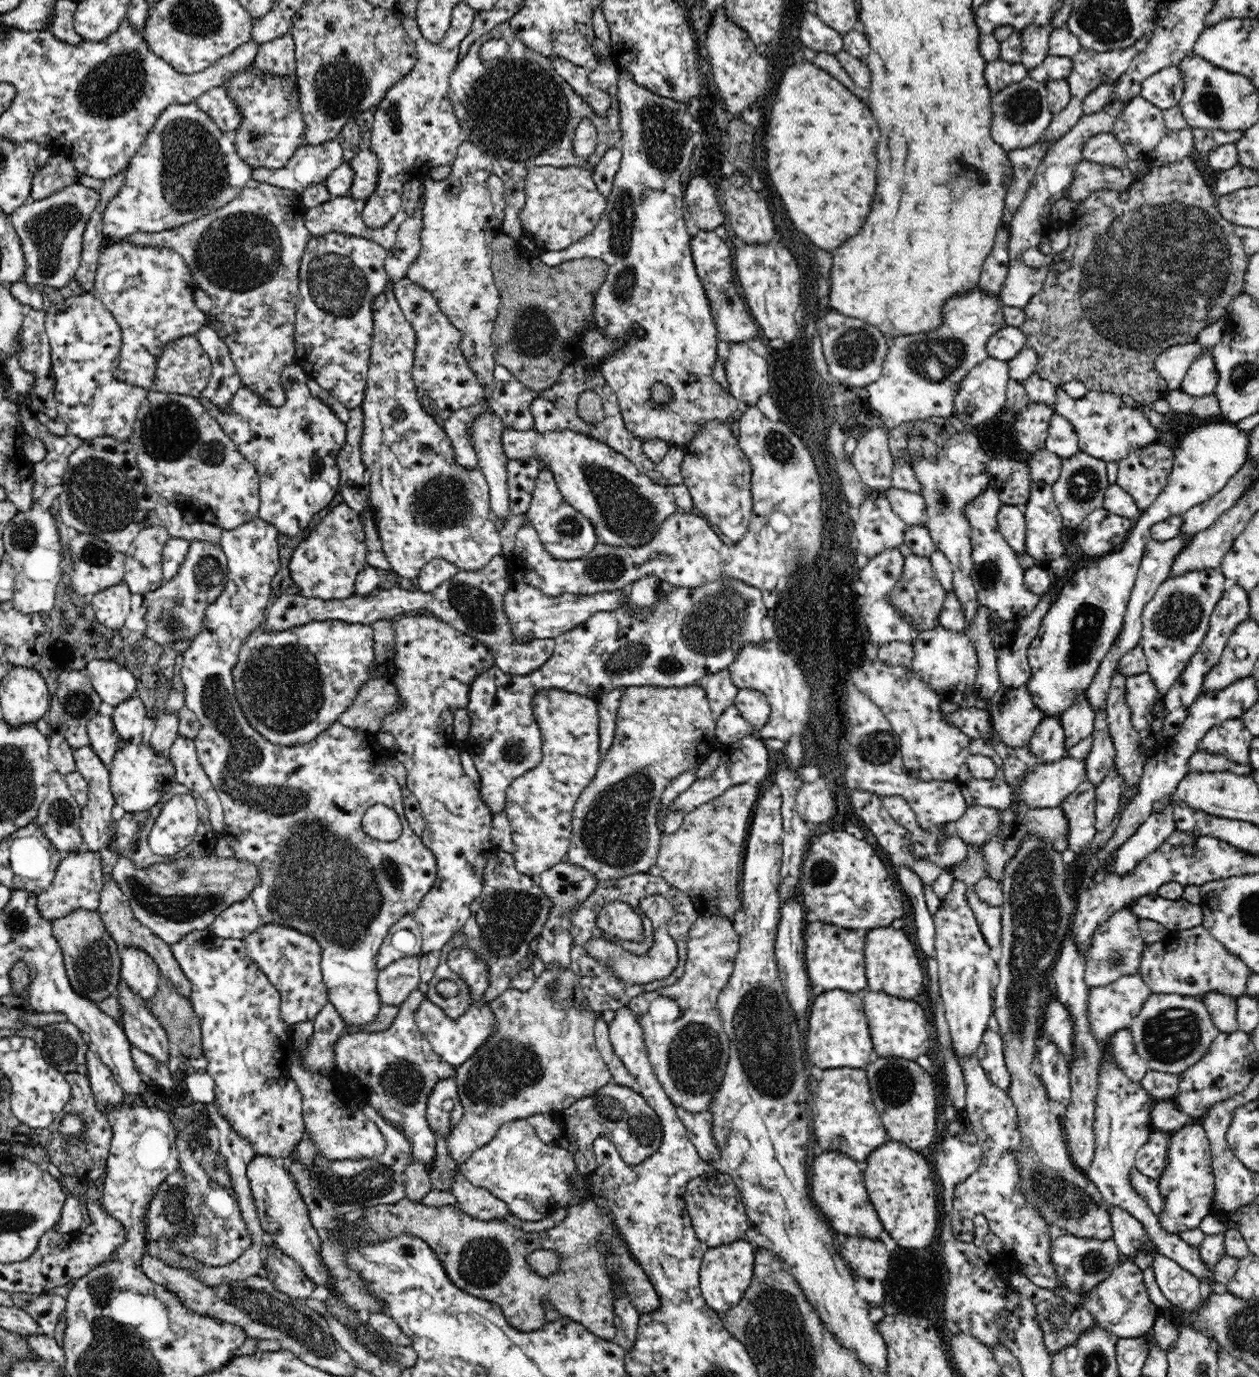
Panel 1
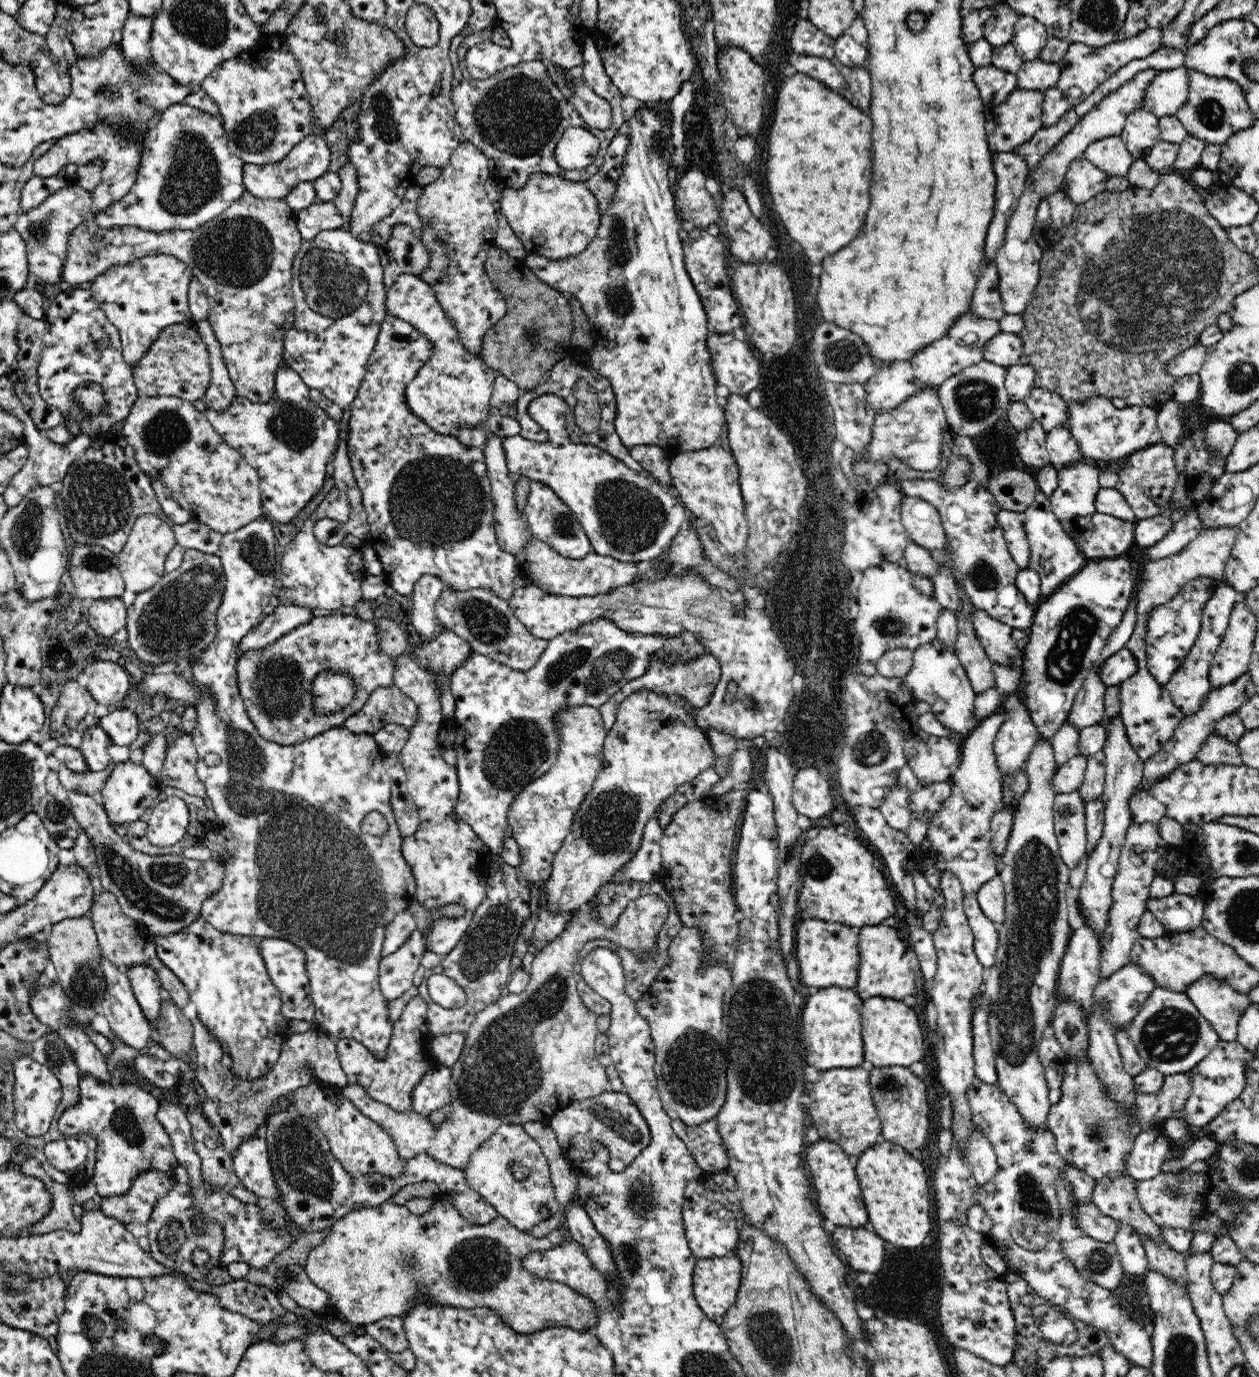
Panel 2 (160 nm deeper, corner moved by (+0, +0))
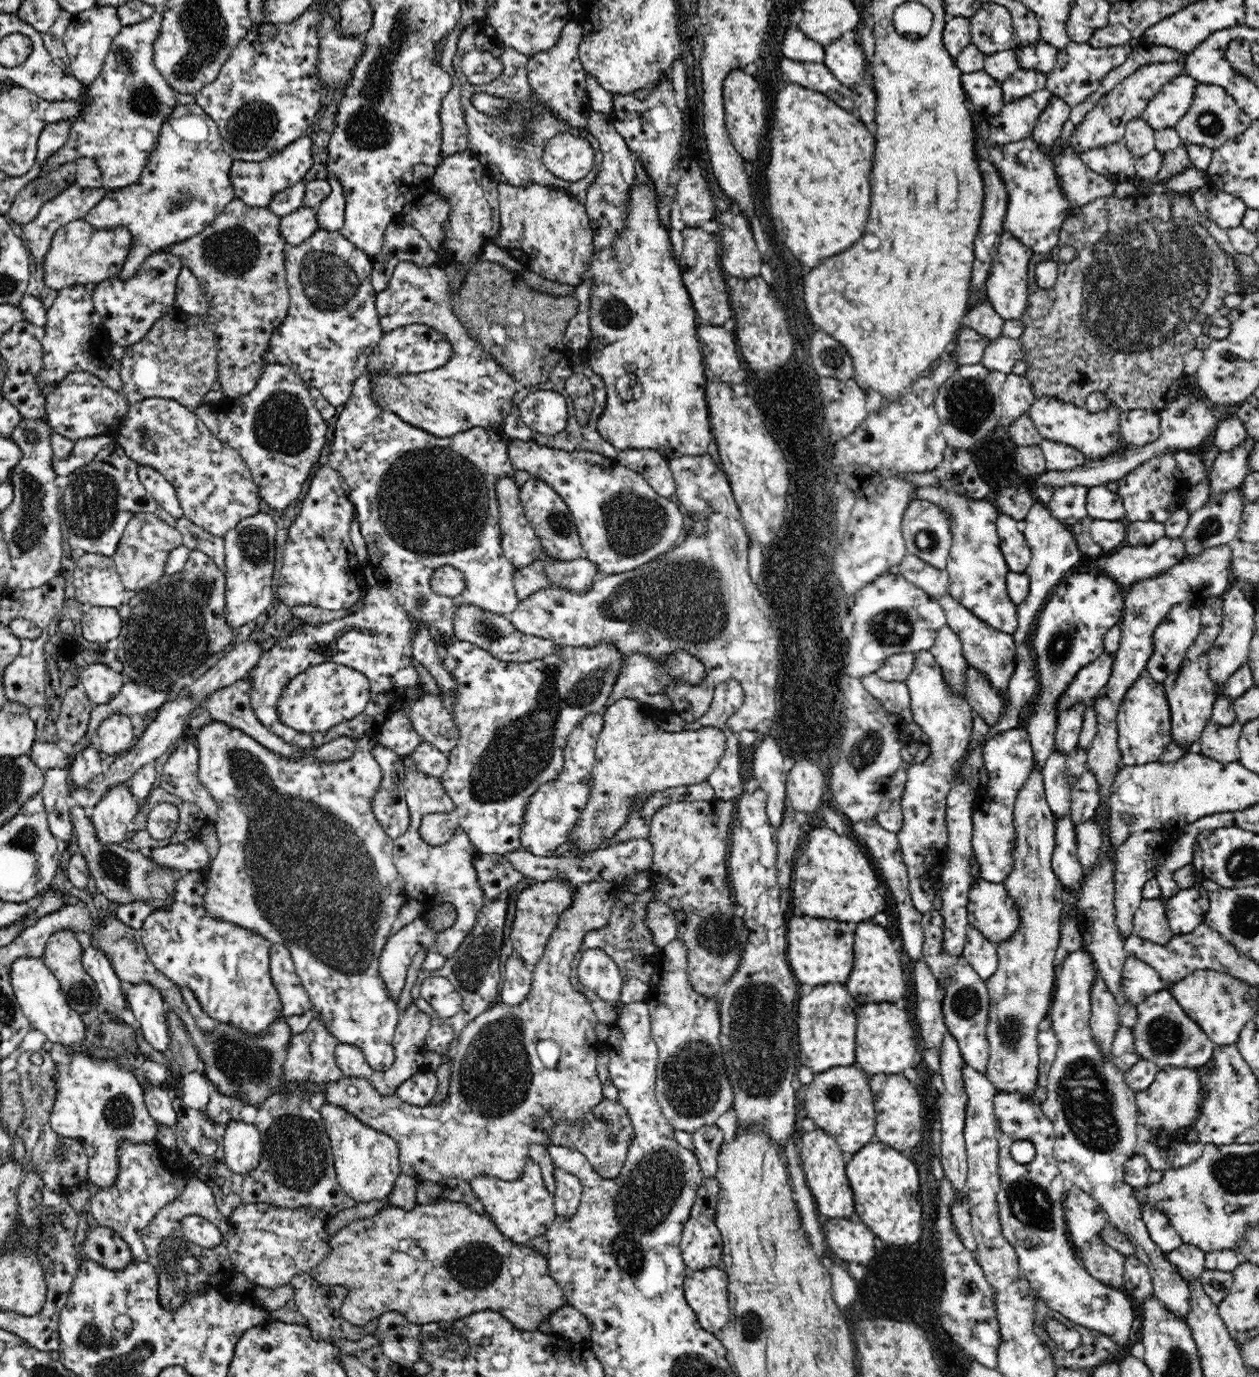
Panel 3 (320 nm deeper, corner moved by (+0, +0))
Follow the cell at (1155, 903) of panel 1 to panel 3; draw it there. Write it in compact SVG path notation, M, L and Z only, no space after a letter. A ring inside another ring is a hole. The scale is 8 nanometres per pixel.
M1201 886L1180 889L1175 896L1164 899L1168 926L1175 935L1192 932L1204 922L1209 912L1209 892Z

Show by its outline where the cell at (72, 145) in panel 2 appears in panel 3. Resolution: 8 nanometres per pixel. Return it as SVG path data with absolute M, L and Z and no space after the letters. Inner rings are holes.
M156 9L148 20L123 26L120 32L117 32L104 61L100 77L97 77L87 88L89 101L81 106L77 124L71 126L66 144L42 164L44 173L57 169L65 162L88 157L95 160L100 167L103 180L101 188L107 188L108 191L130 186L140 178L158 142L160 129L166 116L178 105L177 93L160 75L153 61L153 44L160 32L161 19L160 9Z

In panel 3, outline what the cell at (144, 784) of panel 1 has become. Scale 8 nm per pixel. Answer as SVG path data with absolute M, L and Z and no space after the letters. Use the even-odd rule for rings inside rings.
M128 783L119 784L106 792L94 807L91 817L98 841L102 844L124 842L133 825L133 818L143 804L132 795Z

